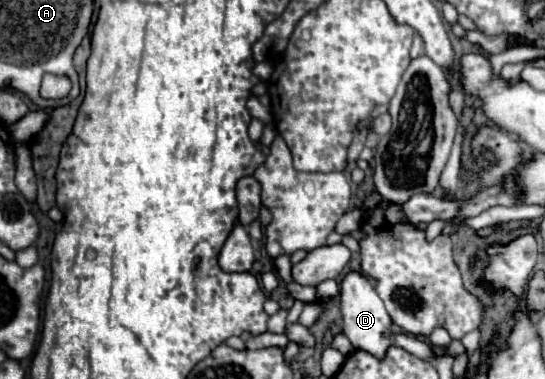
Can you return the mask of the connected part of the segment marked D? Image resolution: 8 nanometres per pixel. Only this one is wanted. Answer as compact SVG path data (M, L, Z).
M350 271L342 283L340 283L340 309L344 315L344 335L352 341L356 349L366 349L368 353L374 353L376 357L382 357L386 349L390 347L390 337L386 335L392 319L384 309L382 299L378 297L374 285L370 279L360 271Z

